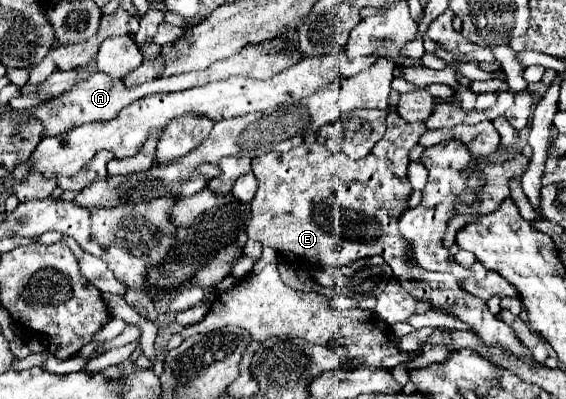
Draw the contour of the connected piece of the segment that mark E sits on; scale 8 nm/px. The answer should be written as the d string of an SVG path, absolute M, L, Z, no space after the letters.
M395 111L387 115L387 131L383 139L371 149L371 153L359 161L347 159L347 155L339 153L333 155L325 145L319 143L303 143L287 153L265 153L251 161L251 171L255 173L259 187L251 201L251 221L247 227L249 239L259 241L265 247L277 251L285 261L293 263L307 263L309 267L315 265L331 265L331 267L345 267L357 259L369 257L371 253L381 255L393 269L395 279L403 285L405 281L425 283L423 287L403 287L413 299L429 301L433 307L451 309L449 315L461 319L463 323L471 325L473 331L489 345L501 345L511 351L519 351L521 355L531 357L529 349L525 349L517 337L513 335L511 327L503 323L497 315L493 315L483 299L477 299L469 293L463 293L457 279L451 273L429 273L427 269L411 263L411 245L399 233L399 219L407 211L407 201L411 195L411 183L407 179L409 167L409 151L417 145L419 137L425 133L423 123L407 123Z

